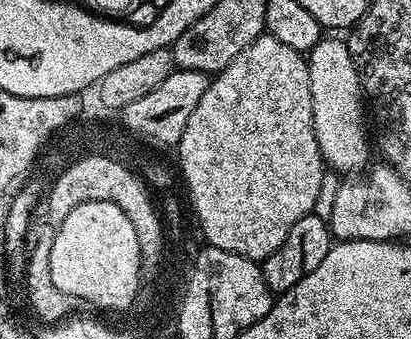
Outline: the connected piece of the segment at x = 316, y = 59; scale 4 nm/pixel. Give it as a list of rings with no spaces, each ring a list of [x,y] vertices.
[[[323,37],[307,53],[306,63],[311,80],[312,117],[321,155],[332,170],[343,173],[364,170],[370,162],[365,127],[367,109],[361,78],[348,44],[342,38]]]

